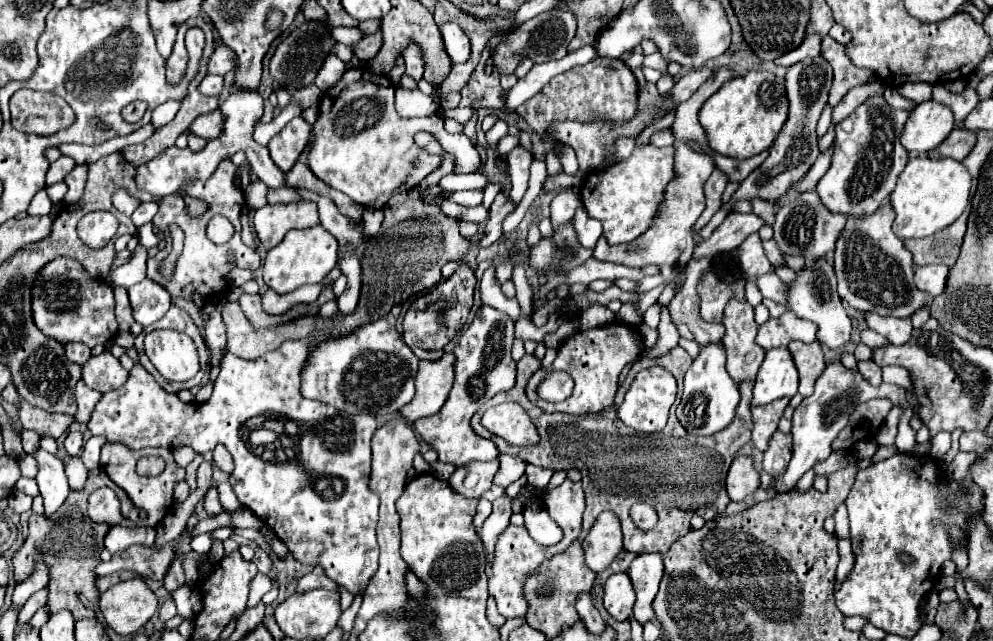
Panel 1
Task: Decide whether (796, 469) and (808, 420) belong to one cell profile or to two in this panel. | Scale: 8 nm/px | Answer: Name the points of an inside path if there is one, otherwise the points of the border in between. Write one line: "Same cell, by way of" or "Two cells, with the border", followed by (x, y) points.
Same cell, by way of (807, 445)

